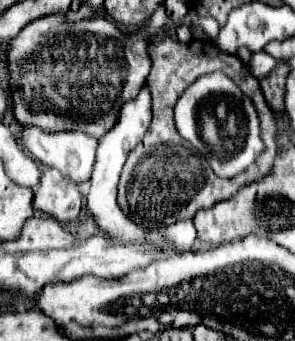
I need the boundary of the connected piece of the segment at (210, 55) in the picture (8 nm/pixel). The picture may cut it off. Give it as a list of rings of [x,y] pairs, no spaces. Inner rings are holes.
[[[162,36],[160,40],[156,38],[152,40],[150,60],[152,60],[152,70],[148,74],[146,86],[150,86],[150,94],[152,94],[152,124],[144,140],[130,152],[122,168],[120,186],[118,186],[118,204],[124,210],[124,214],[128,214],[136,224],[144,228],[160,228],[160,226],[170,226],[176,220],[190,220],[198,210],[210,208],[214,206],[214,202],[230,198],[246,182],[254,182],[264,174],[268,174],[278,154],[278,144],[276,144],[276,122],[272,110],[268,108],[260,92],[258,80],[250,74],[248,66],[238,56],[220,52],[214,42],[190,40],[184,44],[178,38]],[[216,70],[224,72],[254,102],[262,126],[262,140],[264,140],[264,150],[256,158],[254,166],[250,166],[250,170],[242,172],[238,178],[230,178],[230,180],[218,178],[210,170],[210,164],[202,158],[202,154],[198,154],[198,150],[194,150],[192,144],[186,142],[174,126],[174,104],[180,98],[180,94],[186,90],[186,86],[190,86],[200,74],[208,74]]]

